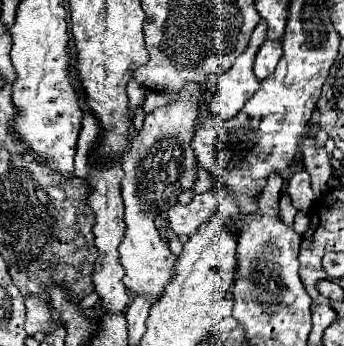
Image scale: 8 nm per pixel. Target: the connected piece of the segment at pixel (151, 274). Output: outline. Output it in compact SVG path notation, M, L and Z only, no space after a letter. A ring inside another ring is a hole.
M197 83L185 85L177 91L177 99L165 107L159 107L145 115L143 129L133 137L131 149L121 157L121 167L125 177L121 179L121 195L125 201L125 239L119 245L121 265L125 267L123 285L133 295L143 295L149 301L159 301L167 281L175 273L175 255L169 251L167 241L159 237L155 229L155 217L167 213L171 205L183 191L193 189L197 179L197 159L191 149L191 139L195 135L197 115L205 103L207 89Z

